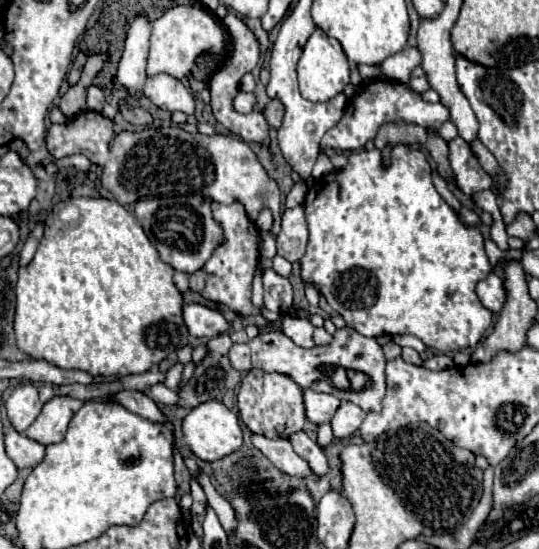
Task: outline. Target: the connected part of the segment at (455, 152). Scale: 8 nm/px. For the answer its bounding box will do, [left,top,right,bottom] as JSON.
[449,137,493,197]

